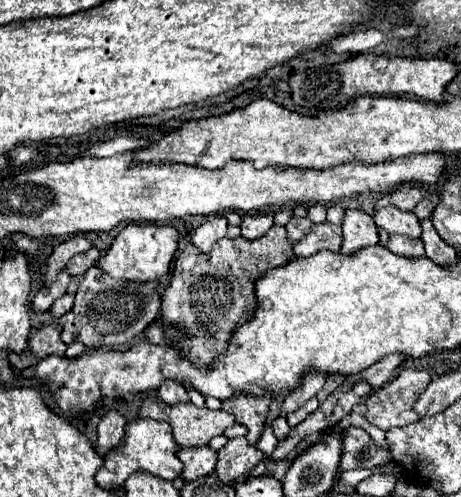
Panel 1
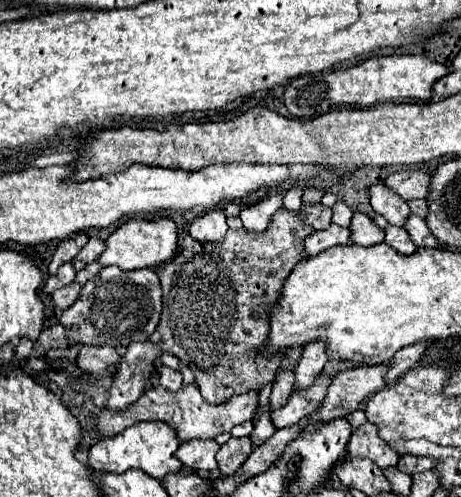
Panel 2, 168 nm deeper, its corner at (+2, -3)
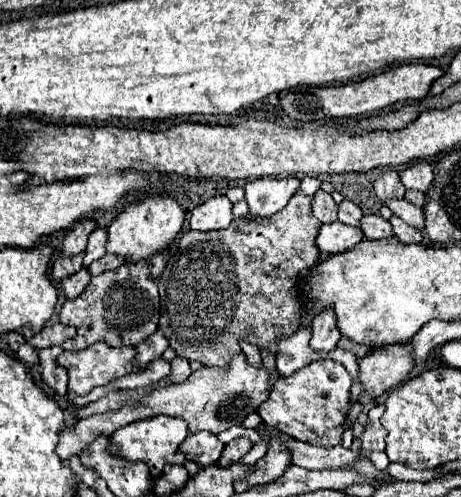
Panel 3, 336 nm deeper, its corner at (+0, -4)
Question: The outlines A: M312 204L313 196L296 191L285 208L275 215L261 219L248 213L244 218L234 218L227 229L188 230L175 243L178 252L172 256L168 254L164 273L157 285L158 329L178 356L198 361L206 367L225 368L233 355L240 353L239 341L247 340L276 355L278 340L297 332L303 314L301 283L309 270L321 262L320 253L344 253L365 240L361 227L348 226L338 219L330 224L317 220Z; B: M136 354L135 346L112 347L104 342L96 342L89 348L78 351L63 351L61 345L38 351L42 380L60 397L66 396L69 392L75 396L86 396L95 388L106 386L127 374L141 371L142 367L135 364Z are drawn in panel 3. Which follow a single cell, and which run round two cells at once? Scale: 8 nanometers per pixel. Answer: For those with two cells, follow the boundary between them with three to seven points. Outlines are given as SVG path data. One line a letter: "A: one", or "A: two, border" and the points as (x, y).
A: two, border (322, 222), (315, 240), (320, 252)
B: two, border (63, 351), (55, 361), (66, 372), (66, 387), (70, 391)

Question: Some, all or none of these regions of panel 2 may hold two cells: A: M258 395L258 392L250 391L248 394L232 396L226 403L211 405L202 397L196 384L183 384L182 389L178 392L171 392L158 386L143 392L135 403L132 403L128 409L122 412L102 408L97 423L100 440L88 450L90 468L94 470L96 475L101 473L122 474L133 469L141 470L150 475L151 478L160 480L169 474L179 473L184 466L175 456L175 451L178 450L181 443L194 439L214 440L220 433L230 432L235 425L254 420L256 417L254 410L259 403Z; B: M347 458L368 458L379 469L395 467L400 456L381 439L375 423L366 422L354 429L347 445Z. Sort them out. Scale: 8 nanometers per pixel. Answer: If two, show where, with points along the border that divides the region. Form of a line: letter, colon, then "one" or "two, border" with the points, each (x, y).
A: two, border (100, 438), (137, 422), (162, 421), (175, 431), (181, 442)
B: one

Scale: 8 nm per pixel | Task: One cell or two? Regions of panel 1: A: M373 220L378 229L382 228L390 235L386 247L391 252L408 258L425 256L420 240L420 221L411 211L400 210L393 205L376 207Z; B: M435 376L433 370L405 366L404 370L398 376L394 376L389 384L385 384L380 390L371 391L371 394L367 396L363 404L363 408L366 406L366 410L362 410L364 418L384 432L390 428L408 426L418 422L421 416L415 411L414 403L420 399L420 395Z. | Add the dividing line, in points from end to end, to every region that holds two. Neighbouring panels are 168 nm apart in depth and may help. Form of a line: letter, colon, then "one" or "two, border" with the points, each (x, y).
A: two, border (390, 235), (392, 233), (400, 233), (419, 239)
B: one

